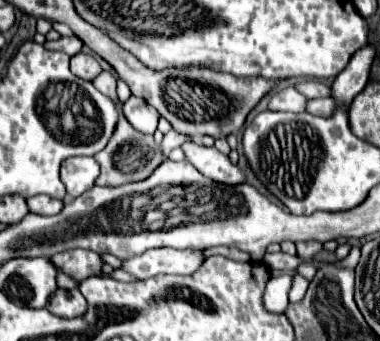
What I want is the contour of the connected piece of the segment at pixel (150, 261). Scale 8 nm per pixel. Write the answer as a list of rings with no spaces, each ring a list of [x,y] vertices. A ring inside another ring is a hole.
[[[155,248],[141,256],[133,256],[123,262],[123,270],[131,272],[139,280],[157,274],[193,274],[203,264],[203,250],[175,250]]]

